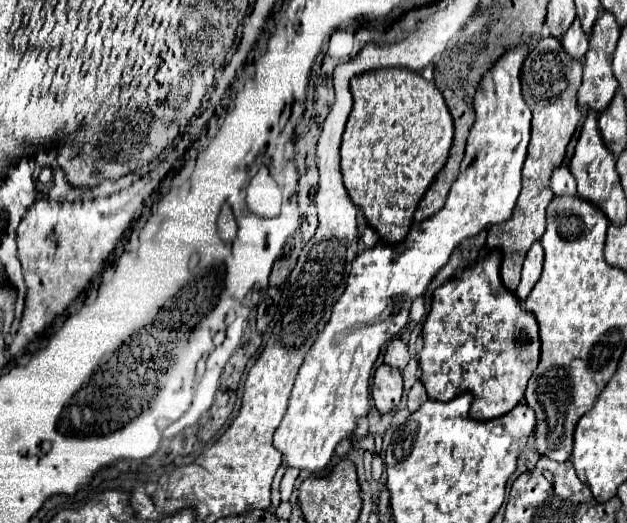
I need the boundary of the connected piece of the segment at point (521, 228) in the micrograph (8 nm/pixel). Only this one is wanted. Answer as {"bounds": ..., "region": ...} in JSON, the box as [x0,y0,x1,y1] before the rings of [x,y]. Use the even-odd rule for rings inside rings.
{"bounds":[487,36,581,292],"region":[[[553,36],[541,38],[533,52],[527,56],[521,68],[523,98],[533,110],[531,124],[531,142],[527,160],[523,164],[523,190],[513,208],[513,216],[507,222],[489,228],[487,246],[501,252],[501,280],[511,292],[515,292],[521,280],[521,266],[527,254],[527,248],[541,238],[545,232],[545,208],[553,200],[549,178],[555,168],[561,166],[565,158],[565,148],[579,124],[577,108],[577,88],[581,84],[581,62],[571,60],[561,48],[559,40]],[[515,254],[515,256],[513,256]]]}

